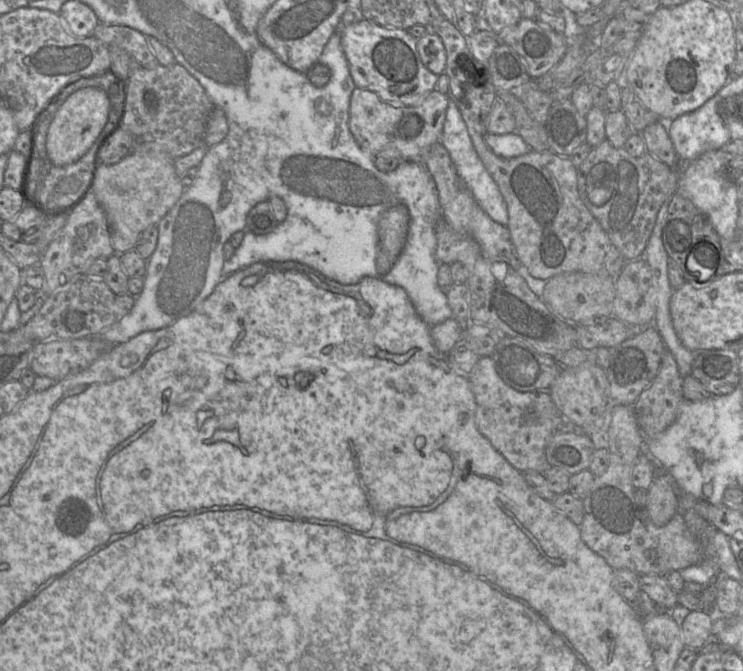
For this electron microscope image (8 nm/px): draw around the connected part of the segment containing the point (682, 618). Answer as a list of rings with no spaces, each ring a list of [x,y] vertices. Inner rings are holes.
[[[677,606],[670,612],[681,626],[682,640],[686,647],[700,649],[713,638],[713,619],[708,611],[690,611]]]

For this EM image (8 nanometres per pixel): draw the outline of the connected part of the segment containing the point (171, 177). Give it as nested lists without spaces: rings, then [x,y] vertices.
[[[132,151],[116,164],[97,163],[90,189],[107,217],[115,254],[135,249],[141,233],[148,227],[157,225],[185,190],[181,178],[175,171],[174,159],[161,151]]]

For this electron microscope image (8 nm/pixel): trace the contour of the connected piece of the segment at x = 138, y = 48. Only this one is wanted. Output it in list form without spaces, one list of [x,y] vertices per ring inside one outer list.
[[[99,22],[93,36],[106,46],[117,46],[125,50],[132,59],[144,67],[158,65],[145,35],[132,28],[123,25],[105,25]]]

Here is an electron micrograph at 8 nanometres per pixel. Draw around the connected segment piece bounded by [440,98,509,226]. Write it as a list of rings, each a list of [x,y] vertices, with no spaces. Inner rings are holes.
[[[450,98],[446,118],[440,142],[448,151],[450,158],[455,165],[457,174],[464,186],[471,192],[478,205],[487,215],[500,225],[507,226],[509,222],[506,203],[503,196],[491,175],[480,160],[468,133],[467,126],[462,118],[456,103]]]

